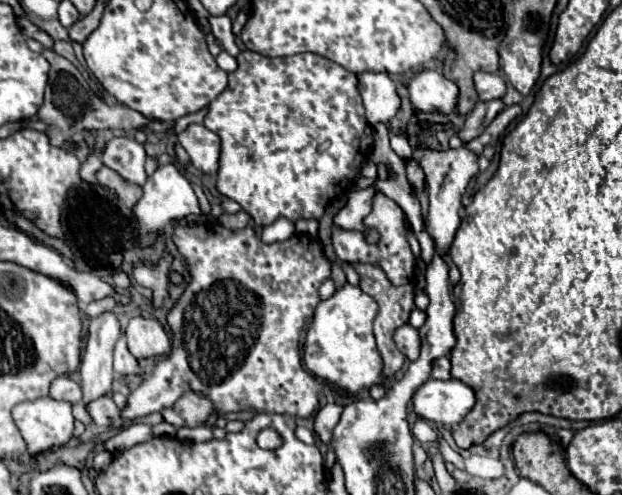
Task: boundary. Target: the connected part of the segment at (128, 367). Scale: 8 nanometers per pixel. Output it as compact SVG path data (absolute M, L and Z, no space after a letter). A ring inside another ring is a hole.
M123 337L115 345L115 363L113 363L113 367L115 367L115 373L119 377L131 375L131 373L143 373L143 369L139 367L139 361L129 353Z

